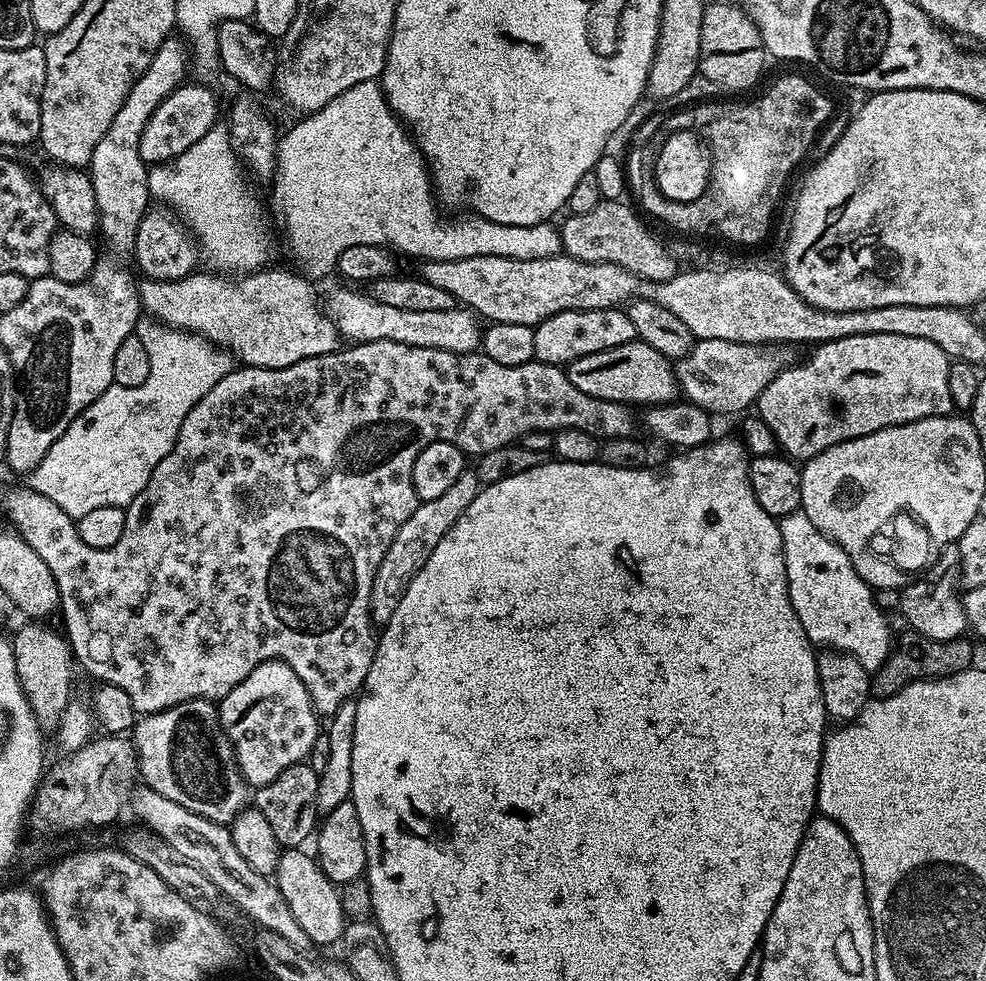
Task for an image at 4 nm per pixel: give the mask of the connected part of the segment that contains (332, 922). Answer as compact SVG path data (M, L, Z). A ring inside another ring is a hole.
M303 847L286 848L281 851L280 861L274 877L278 890L282 890L282 898L286 898L286 906L290 906L290 914L298 926L302 926L312 944L332 944L344 935L345 918L337 885L326 878L320 869L315 855L304 853Z

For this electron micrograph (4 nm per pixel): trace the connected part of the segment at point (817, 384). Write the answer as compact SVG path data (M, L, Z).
M874 333L821 343L817 348L808 364L808 388L779 388L779 383L773 382L758 401L765 426L776 435L783 451L797 461L805 462L844 440L874 434L895 424L925 420L927 416L947 416L953 411L948 381L950 359L932 341Z

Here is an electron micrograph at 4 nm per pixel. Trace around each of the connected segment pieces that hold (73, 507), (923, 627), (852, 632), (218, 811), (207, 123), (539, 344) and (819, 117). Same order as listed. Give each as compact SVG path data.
M152 322L152 325L143 324L141 323L139 325L138 334L142 338L142 346L146 346L146 354L150 354L150 378L146 378L146 382L142 382L142 386L138 386L137 388L118 388L115 386L107 388L81 416L74 418L74 422L68 427L66 434L62 434L62 438L58 438L58 442L54 446L50 446L50 450L44 456L42 472L48 475L46 494L67 516L78 518L82 514L90 514L90 510L98 510L98 506L118 506L119 508L124 508L128 505L152 481L152 475L158 466L158 462L162 462L162 458L166 458L166 454L170 454L170 450L176 444L176 439L178 438L180 427L186 418L186 414L190 414L190 410L194 405L206 394L210 394L210 390L214 390L214 386L218 382L222 382L222 378L228 372L233 371L233 357L227 351L218 350L216 344L205 339L203 336L197 335L194 332L170 328L159 322Z
M955 547L943 549L944 561L933 572L925 571L921 578L913 579L908 587L899 593L900 612L908 619L913 633L930 638L933 641L954 640L965 635L968 619L964 613L964 601L961 593L956 593L958 580L958 552Z
M803 512L783 517L779 525L784 543L788 597L794 606L794 614L798 614L802 622L802 630L806 630L808 639L817 645L828 644L824 646L831 646L833 649L853 655L869 674L875 674L883 666L884 659L889 654L890 643L888 644L888 624L884 621L875 598L872 597L873 589L855 572L852 558L839 545L816 529Z
M191 700L167 708L165 712L141 715L134 729L134 751L138 757L139 775L140 772L144 775L143 783L162 794L162 798L170 798L170 802L178 802L178 806L186 806L186 810L225 826L231 825L232 819L244 811L244 799L247 796L249 799L250 792L236 765L236 755L232 752L228 735L220 727L220 713L213 701Z
M181 86L171 92L146 122L146 130L142 130L140 143L140 156L145 164L155 166L172 160L178 154L190 150L194 142L198 142L210 129L217 127L215 96L206 88L188 87Z
M597 310L595 312L563 312L535 325L534 357L541 364L569 366L576 359L622 346L637 339L636 327L627 311Z
M784 76L772 89L769 90L765 96L757 98L753 104L744 104L741 108L736 108L730 114L723 114L717 121L713 122L712 125L706 129L706 140L712 150L712 179L710 181L710 187L707 194L713 199L710 201L711 215L709 221L715 221L716 228L721 230L721 237L727 233L728 241L731 236L736 236L733 241L733 245L744 246L745 244L756 244L764 235L768 232L768 227L772 224L772 211L776 208L776 199L780 196L780 191L784 188L784 179L792 172L792 167L803 158L807 152L813 147L814 141L817 139L818 133L824 128L826 124L832 119L834 115L834 109L832 104L807 80L804 76Z

